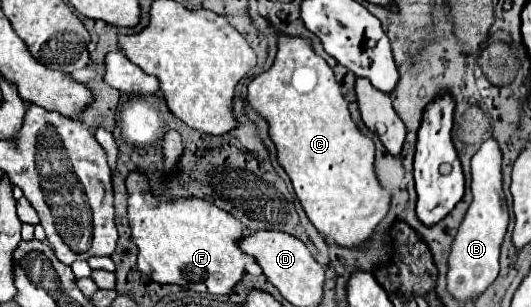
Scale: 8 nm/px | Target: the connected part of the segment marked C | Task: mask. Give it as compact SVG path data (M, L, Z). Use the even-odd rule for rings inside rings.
M279 35L279 51L273 67L267 73L261 73L255 77L249 85L249 95L247 95L251 107L259 111L267 123L269 123L269 135L277 147L277 159L287 171L293 189L313 223L313 227L323 235L325 239L347 247L347 249L365 249L365 243L371 239L375 227L383 221L383 217L389 211L391 205L391 195L379 185L379 179L375 175L375 143L367 135L359 131L355 121L351 119L351 113L347 109L347 101L343 99L339 85L335 81L333 69L325 63L323 57L319 57L311 49L309 39L301 37L285 37ZM303 65L309 67L317 73L317 85L309 93L299 93L291 79L295 69Z

